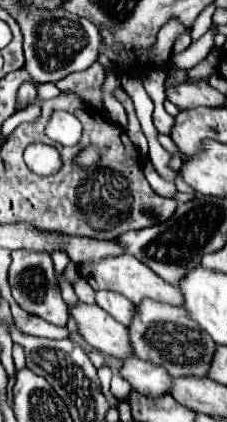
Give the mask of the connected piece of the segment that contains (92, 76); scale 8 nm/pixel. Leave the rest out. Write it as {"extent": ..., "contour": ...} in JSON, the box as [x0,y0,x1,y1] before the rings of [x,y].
{"extent":[55,63,105,105],"contour":[[[93,63],[93,67],[79,71],[79,73],[71,73],[65,79],[57,81],[55,85],[61,91],[73,91],[77,93],[83,101],[89,101],[93,105],[99,103],[101,99],[101,83],[105,77],[105,67],[101,63]]]}

